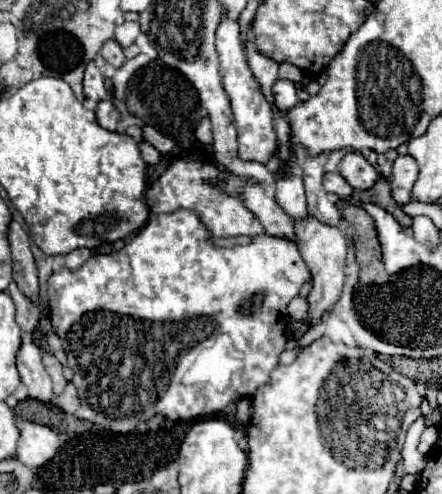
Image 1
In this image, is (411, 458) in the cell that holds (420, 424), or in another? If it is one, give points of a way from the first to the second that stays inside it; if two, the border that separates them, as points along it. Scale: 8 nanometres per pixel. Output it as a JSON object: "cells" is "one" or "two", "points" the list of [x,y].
{"cells":"one","points":[[410,455]]}

